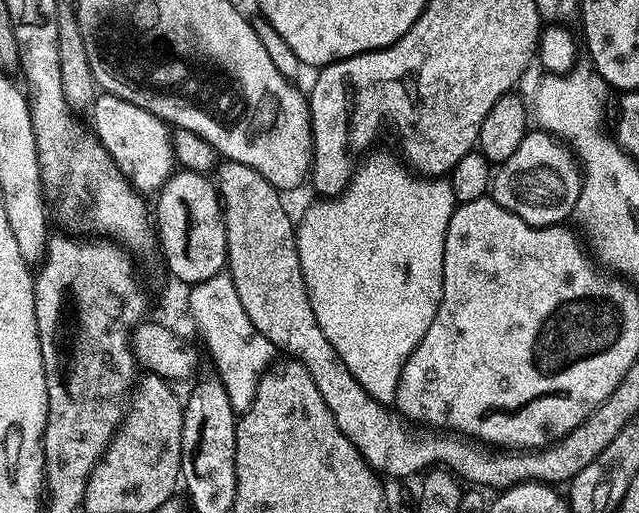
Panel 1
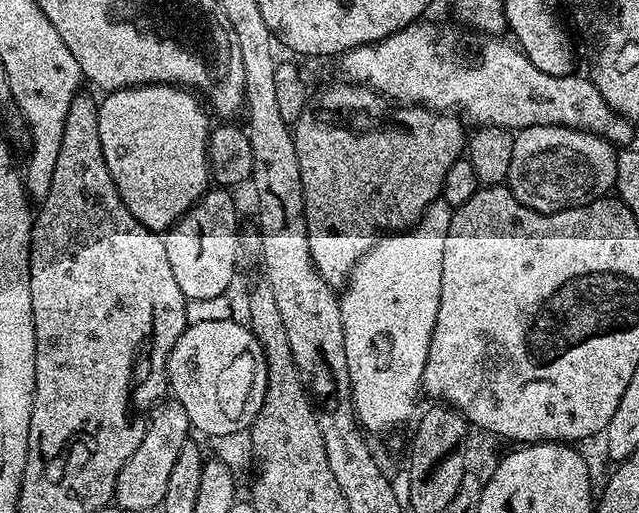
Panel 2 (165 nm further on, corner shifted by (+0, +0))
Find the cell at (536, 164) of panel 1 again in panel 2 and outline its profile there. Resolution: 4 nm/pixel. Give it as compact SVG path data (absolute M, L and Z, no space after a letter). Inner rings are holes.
M534 125L529 128L521 128L514 136L514 150L510 158L510 170L508 171L506 187L512 191L514 198L518 198L518 202L522 202L539 212L561 212L567 208L577 208L583 204L590 204L594 200L607 197L613 191L614 185L617 183L617 153L617 149L611 143L600 136L596 136L594 133L580 131L574 128L564 128L562 125Z

